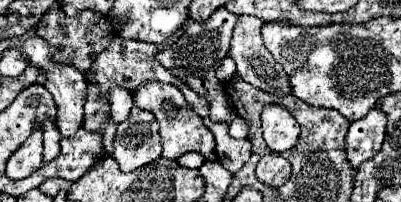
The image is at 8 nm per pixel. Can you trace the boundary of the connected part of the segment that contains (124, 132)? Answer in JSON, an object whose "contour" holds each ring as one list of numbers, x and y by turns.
{"contour":[[133,107,129,119,125,119,125,123,119,123,113,145,113,159,125,173,159,159,163,149,155,115,151,111]]}

